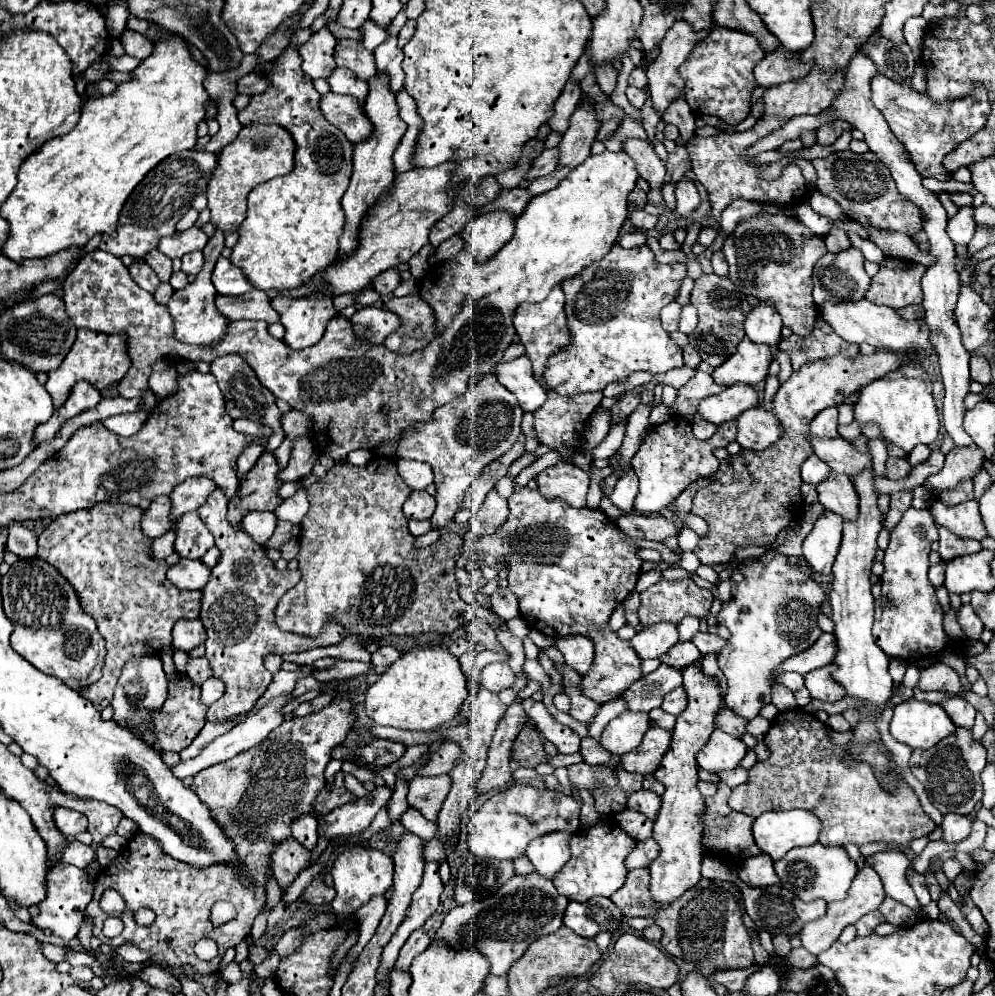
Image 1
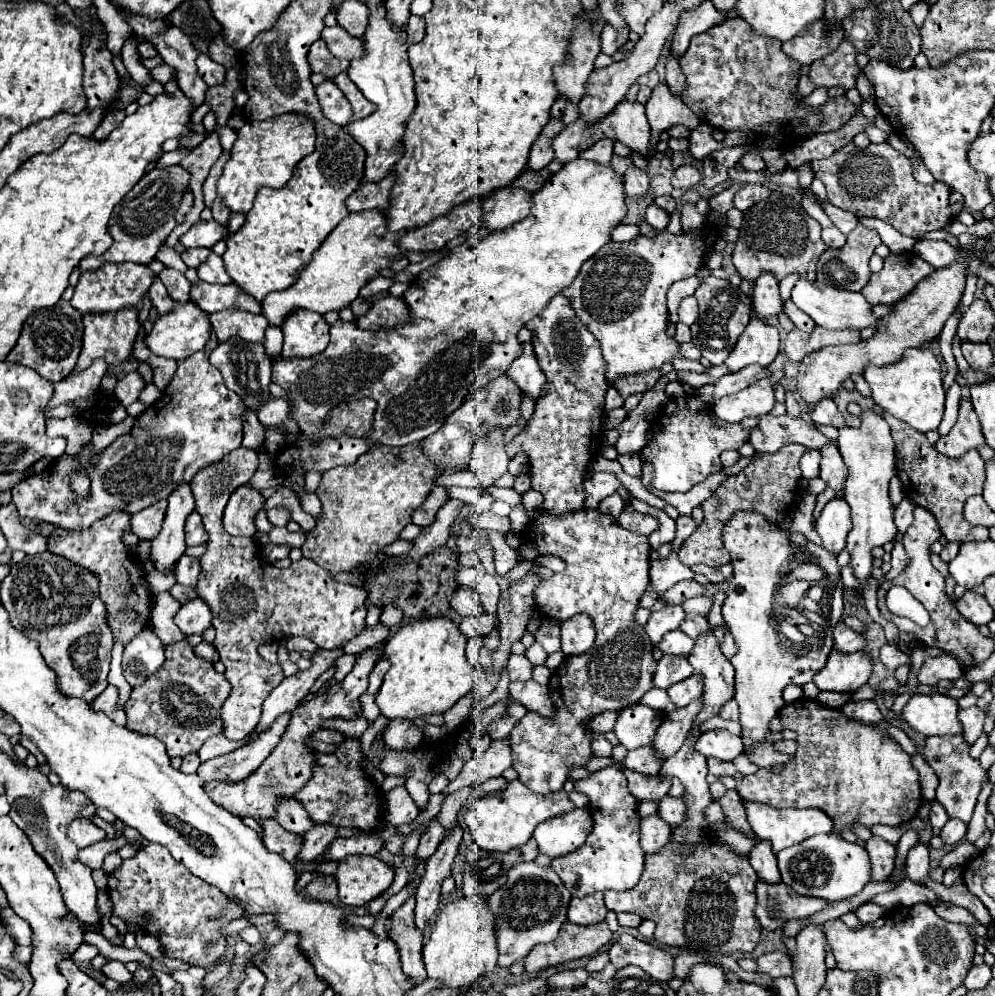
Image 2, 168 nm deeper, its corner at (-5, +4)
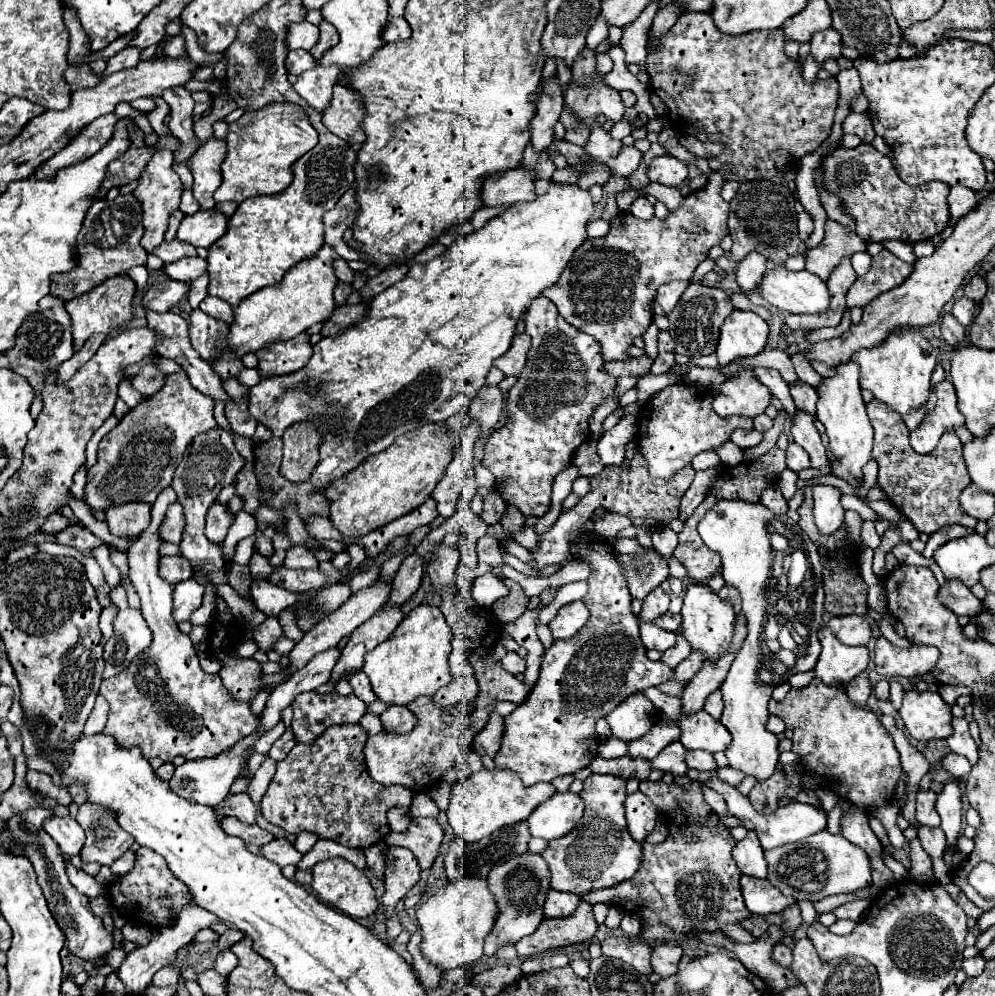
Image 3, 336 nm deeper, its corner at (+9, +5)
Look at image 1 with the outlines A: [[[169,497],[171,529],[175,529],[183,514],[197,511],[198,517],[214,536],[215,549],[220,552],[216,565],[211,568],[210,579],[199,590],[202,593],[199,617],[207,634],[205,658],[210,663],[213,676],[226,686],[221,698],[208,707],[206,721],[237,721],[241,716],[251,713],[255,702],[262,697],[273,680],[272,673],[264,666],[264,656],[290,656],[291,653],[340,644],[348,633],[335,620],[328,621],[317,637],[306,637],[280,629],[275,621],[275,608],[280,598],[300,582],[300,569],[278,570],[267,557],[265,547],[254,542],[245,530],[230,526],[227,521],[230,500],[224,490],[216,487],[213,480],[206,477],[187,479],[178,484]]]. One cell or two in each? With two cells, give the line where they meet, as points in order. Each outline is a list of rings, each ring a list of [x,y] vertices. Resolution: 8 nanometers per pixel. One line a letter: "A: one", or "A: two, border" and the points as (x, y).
A: two, border (217, 487), (206, 497), (197, 510)

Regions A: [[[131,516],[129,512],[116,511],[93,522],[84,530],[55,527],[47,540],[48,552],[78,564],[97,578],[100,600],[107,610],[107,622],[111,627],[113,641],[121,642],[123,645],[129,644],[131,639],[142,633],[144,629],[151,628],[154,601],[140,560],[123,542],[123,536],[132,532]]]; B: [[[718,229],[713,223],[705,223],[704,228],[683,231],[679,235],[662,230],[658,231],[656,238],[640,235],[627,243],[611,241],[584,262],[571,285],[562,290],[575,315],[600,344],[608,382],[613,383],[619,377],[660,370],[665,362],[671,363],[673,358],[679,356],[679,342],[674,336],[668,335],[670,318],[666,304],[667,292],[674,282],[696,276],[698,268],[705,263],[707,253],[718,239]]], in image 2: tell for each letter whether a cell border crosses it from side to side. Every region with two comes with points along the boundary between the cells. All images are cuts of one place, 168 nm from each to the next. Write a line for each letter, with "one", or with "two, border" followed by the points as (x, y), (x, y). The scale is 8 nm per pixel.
A: one
B: one

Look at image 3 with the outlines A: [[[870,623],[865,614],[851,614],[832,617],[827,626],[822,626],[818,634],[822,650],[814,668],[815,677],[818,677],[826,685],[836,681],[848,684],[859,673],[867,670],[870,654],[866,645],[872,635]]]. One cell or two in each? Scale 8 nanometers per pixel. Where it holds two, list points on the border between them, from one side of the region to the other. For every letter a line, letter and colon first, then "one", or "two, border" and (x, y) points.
A: two, border (828, 625), (828, 628), (844, 644), (863, 644), (865, 646)

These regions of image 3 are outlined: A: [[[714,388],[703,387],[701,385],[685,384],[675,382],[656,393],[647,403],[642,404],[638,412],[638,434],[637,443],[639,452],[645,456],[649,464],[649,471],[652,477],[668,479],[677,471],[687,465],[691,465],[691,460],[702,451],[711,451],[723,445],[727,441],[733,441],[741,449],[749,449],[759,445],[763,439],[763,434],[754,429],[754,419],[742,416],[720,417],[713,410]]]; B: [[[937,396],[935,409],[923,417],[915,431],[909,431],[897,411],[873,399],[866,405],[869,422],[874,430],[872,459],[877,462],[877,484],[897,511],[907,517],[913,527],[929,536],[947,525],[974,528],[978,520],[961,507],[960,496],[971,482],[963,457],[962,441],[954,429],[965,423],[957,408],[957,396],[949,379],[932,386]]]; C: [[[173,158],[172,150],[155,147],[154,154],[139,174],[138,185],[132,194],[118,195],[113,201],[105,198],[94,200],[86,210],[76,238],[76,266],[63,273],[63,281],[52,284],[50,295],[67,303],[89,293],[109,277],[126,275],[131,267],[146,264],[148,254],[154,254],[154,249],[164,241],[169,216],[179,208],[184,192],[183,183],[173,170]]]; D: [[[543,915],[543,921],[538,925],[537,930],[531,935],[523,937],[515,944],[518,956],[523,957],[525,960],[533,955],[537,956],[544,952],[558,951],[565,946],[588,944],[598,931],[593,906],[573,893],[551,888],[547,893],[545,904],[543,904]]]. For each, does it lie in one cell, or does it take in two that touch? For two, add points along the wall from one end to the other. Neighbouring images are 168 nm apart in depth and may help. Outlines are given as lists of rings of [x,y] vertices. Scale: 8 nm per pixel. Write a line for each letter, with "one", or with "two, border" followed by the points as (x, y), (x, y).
A: two, border (753, 429), (738, 427), (729, 436), (730, 439)
B: two, border (953, 430), (947, 429), (936, 446), (925, 453), (919, 453), (910, 446), (910, 432)
C: two, border (132, 193), (133, 199), (140, 208), (143, 231), (139, 242), (148, 253)
D: two, border (582, 900), (576, 909), (566, 916), (544, 918)

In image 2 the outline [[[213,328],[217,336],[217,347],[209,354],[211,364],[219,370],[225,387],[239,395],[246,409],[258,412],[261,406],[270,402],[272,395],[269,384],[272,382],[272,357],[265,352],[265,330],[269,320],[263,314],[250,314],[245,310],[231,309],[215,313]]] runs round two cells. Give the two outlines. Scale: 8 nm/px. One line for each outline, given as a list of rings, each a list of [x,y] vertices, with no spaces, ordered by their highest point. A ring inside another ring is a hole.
[[[231,309],[215,313],[212,318],[217,343],[227,342],[232,337],[239,337],[247,342],[265,343],[264,332],[270,325],[263,314]]]
[[[232,337],[227,342],[219,343],[215,350],[210,352],[209,360],[221,373],[225,387],[240,396],[246,409],[258,412],[261,406],[271,401],[269,384],[272,382],[272,357],[266,354],[264,344]]]

